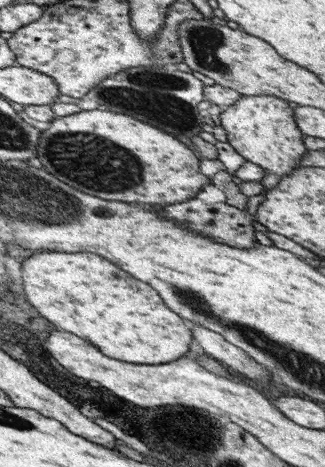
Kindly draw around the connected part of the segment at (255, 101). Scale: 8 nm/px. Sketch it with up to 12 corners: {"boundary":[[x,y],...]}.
{"boundary":[[241,95],[220,126],[246,161],[284,177],[308,152],[294,107]]}

